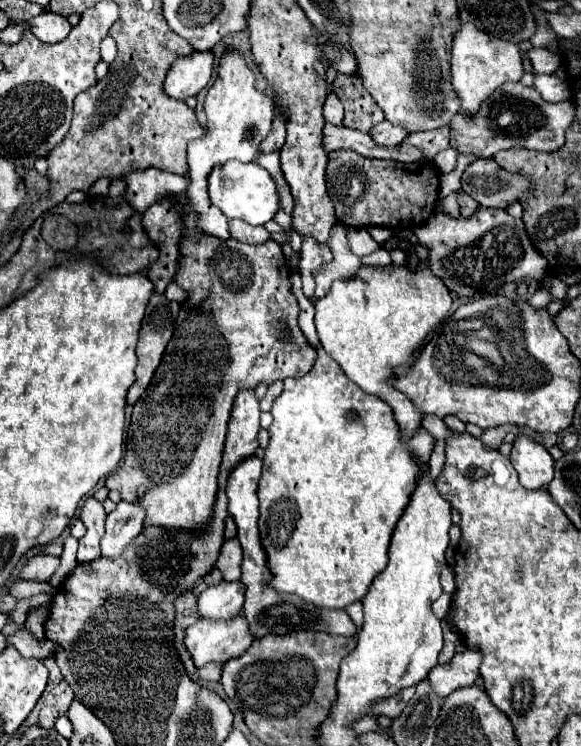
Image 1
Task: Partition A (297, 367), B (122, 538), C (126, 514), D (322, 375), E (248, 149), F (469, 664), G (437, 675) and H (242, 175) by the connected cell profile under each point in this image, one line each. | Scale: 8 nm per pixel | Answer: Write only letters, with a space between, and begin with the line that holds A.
A
B C
D
E
F G
H

